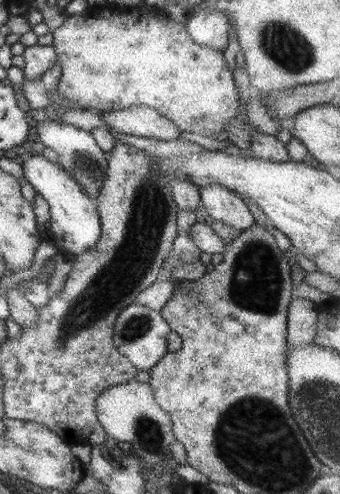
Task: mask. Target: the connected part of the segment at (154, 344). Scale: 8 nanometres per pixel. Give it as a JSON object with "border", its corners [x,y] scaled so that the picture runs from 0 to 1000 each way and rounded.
{"border":[[[394,613],[344,636],[332,652],[329,688],[347,713],[359,715],[400,749],[435,751],[491,713],[488,680],[500,670],[465,630]]]}

